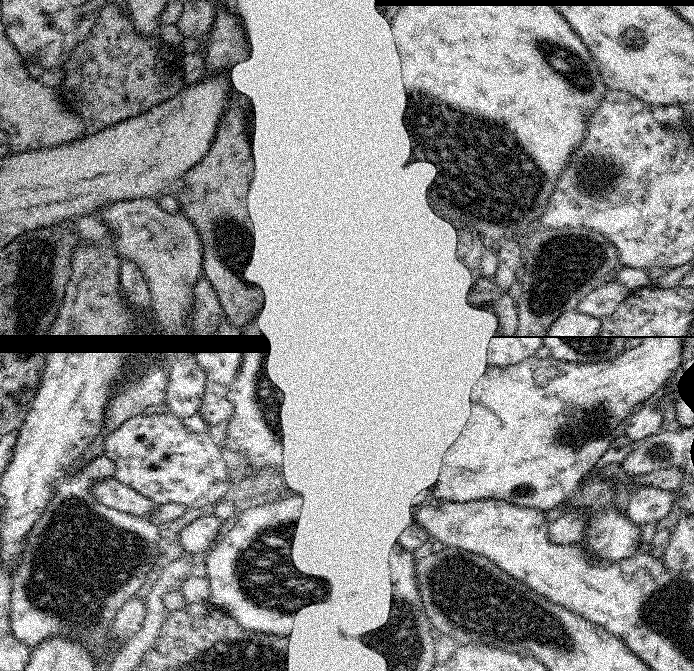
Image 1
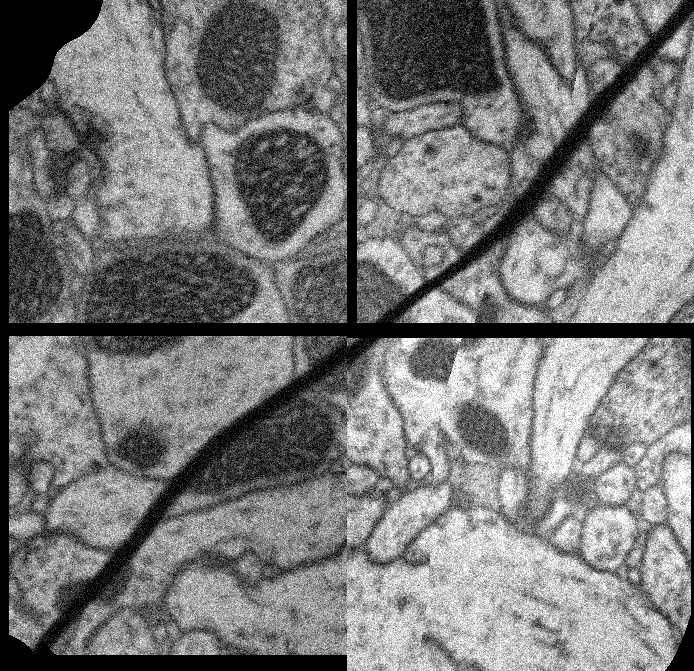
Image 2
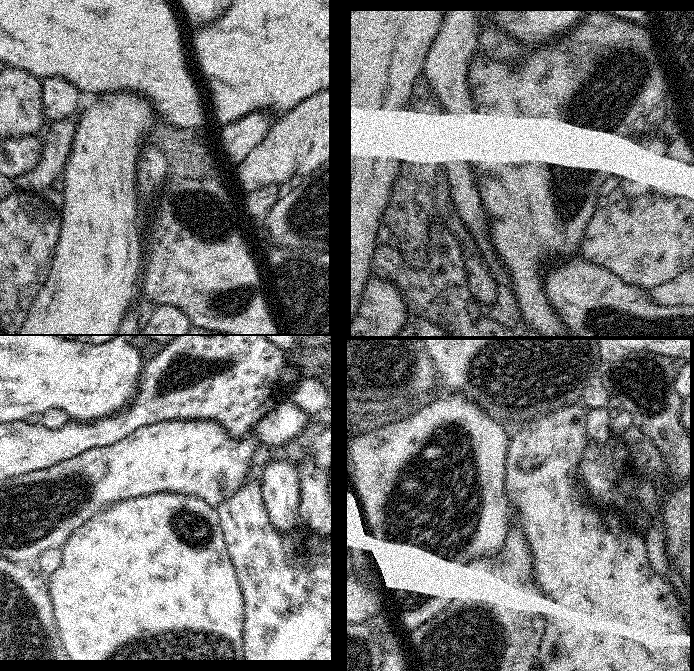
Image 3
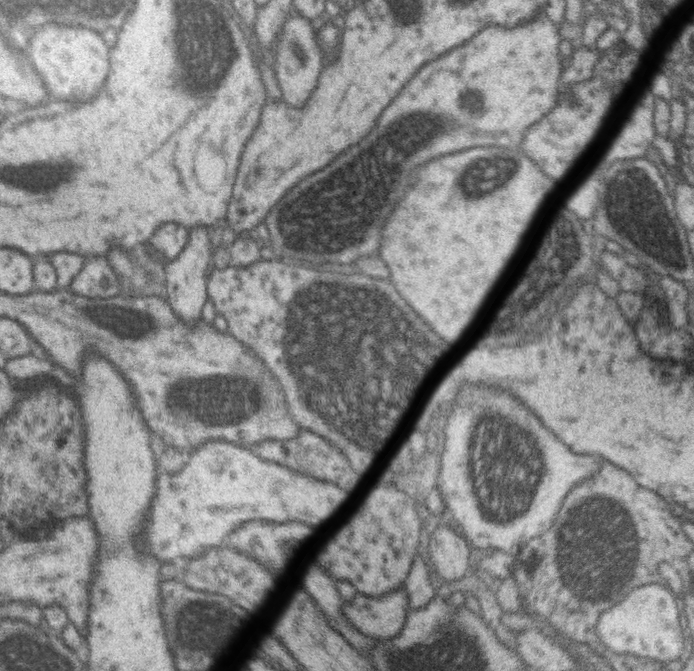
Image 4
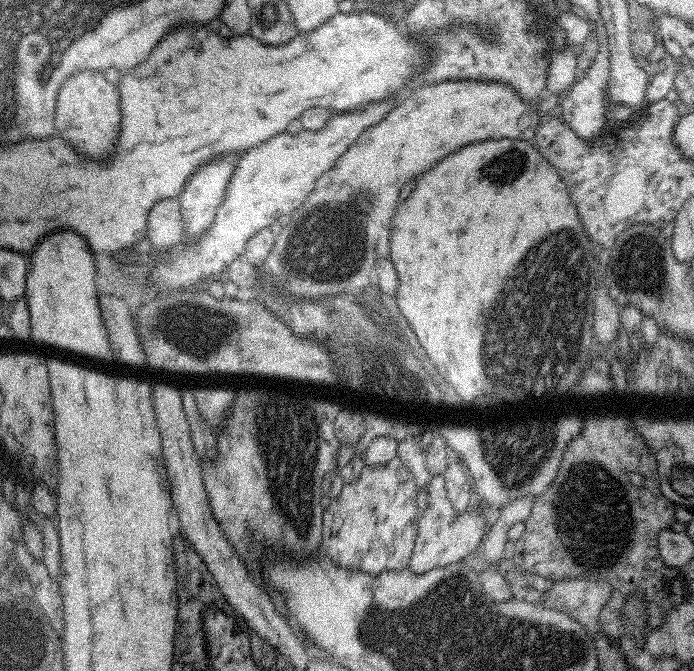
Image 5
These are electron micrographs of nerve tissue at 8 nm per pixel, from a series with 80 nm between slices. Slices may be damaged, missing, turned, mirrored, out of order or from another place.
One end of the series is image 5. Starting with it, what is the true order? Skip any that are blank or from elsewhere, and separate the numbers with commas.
5, 3, 2, 1, 4

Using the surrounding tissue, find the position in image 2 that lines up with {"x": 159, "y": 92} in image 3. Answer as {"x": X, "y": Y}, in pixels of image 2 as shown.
{"x": 494, "y": 543}

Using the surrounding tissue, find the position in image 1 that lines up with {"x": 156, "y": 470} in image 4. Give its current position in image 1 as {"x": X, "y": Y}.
{"x": 149, "y": 189}

